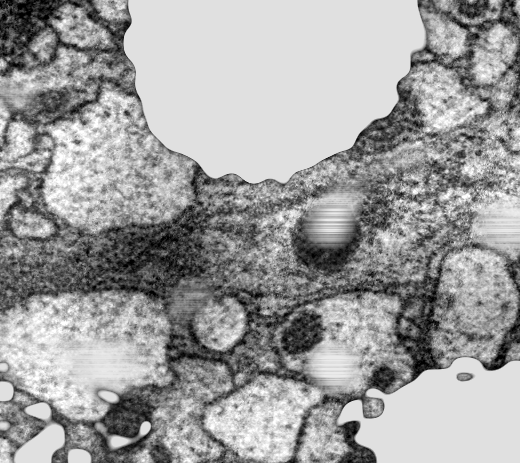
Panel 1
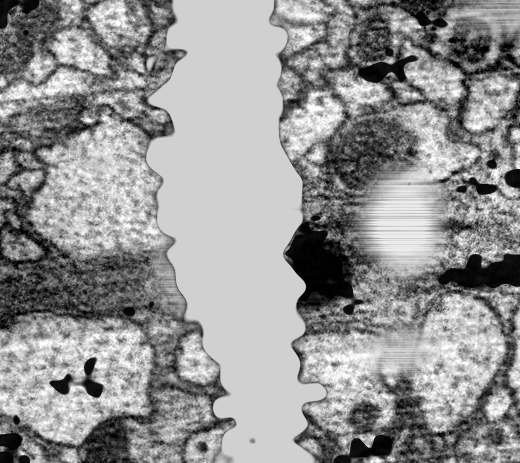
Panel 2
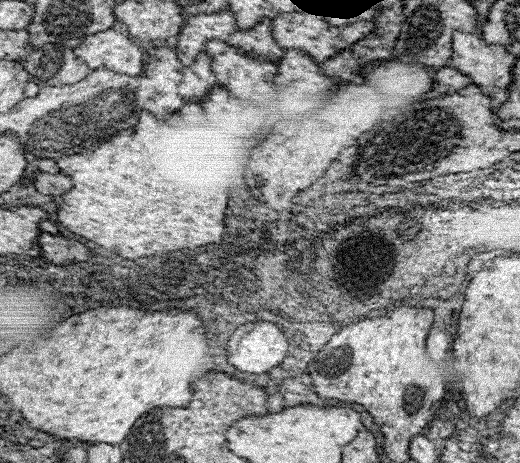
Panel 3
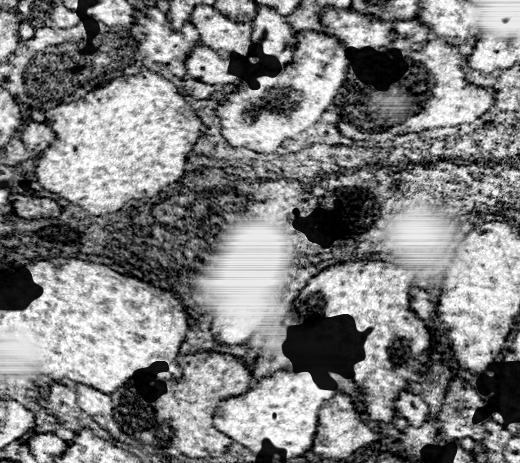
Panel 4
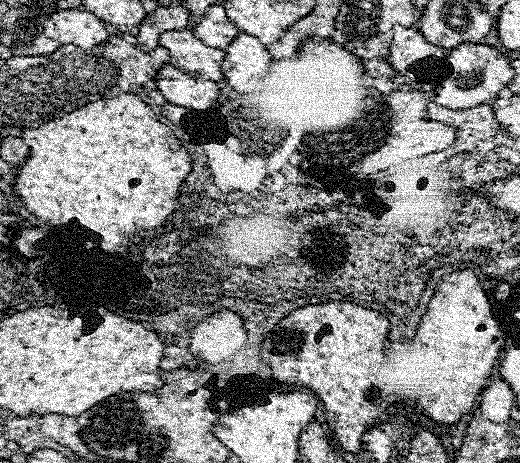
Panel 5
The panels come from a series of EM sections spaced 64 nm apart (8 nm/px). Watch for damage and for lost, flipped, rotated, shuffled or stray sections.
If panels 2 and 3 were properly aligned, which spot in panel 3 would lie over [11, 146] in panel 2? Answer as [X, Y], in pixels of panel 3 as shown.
[39, 154]

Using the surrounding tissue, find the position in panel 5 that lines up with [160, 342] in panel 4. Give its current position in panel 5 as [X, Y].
[142, 359]

